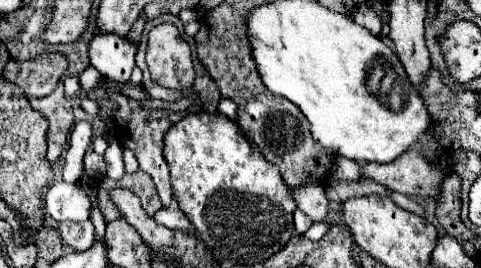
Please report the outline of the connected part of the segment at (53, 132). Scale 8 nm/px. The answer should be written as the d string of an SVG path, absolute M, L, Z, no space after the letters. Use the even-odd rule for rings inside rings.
M62 88L48 96L50 100L30 100L30 106L48 118L48 162L54 164L62 154L70 128L74 124L72 104L66 100Z

